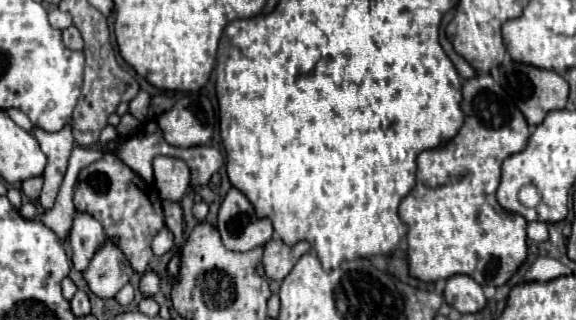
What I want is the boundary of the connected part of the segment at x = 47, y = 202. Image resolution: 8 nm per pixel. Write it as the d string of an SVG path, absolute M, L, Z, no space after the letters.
M33 126L31 131L38 138L42 152L46 152L46 156L48 156L40 204L44 210L50 210L54 206L54 200L58 196L60 184L62 184L66 168L68 168L68 158L70 158L70 152L74 148L74 136L70 132L70 126L62 128L60 132L54 132L54 134L44 132L36 126Z

